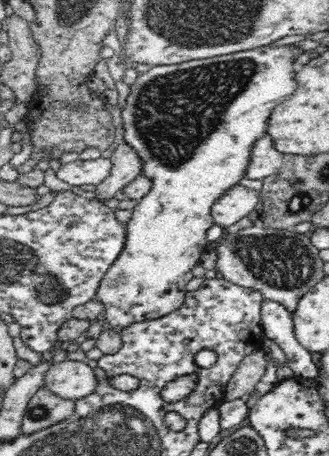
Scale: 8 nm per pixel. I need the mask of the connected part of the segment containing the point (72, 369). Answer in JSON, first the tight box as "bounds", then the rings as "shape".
{"bounds":[46,359,103,399],"shape":[[[67,359],[55,364],[48,373],[46,382],[46,387],[67,399],[88,397],[103,385],[103,381],[100,381],[88,363]]]}

